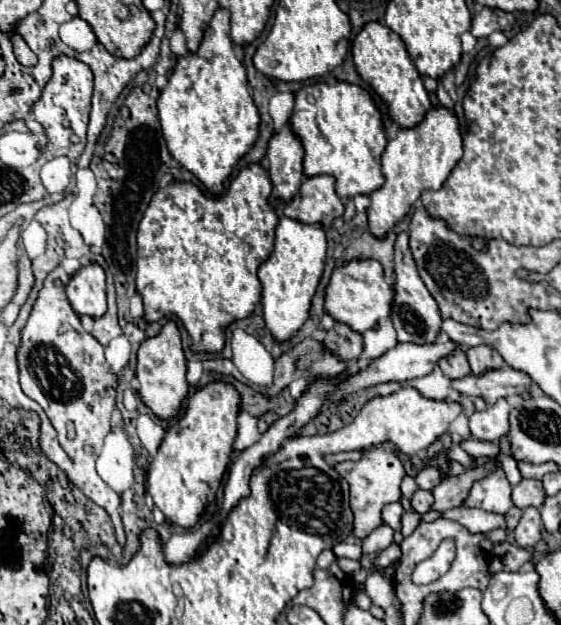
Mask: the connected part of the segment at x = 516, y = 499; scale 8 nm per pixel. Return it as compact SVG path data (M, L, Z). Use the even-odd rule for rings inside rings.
M523 479L519 485L513 487L513 505L519 509L525 507L541 507L545 501L545 495L541 495L541 481L533 481L533 479Z

